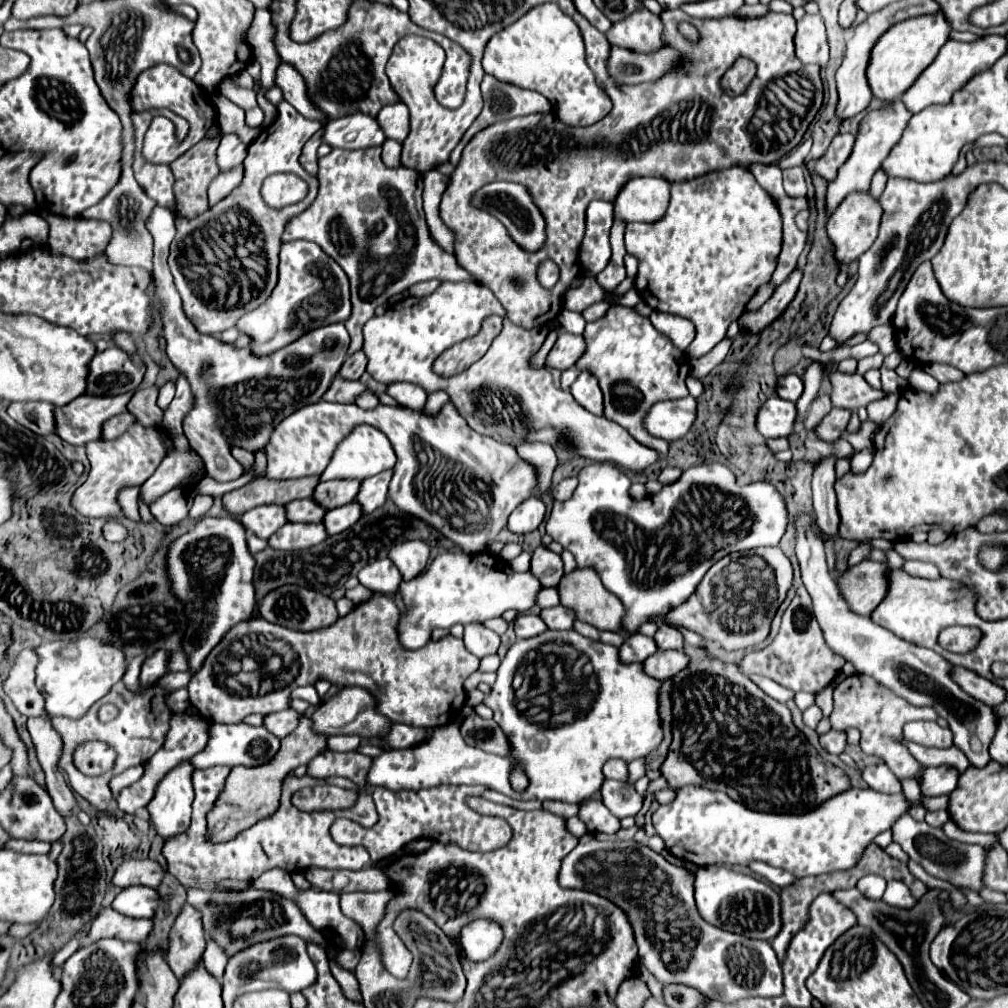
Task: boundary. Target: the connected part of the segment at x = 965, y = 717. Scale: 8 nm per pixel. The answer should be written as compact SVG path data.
M805 512L795 518L795 540L795 556L801 568L801 580L813 598L817 620L831 650L845 656L847 662L853 662L857 672L877 678L877 682L889 686L895 694L901 694L901 698L913 702L913 706L933 706L937 714L949 722L955 746L969 758L973 766L985 766L991 760L987 748L993 738L993 722L997 722L991 706L977 702L959 690L959 686L949 678L951 664L945 662L945 658L929 648L897 638L893 632L875 624L869 616L855 614L847 606L835 578L825 566L823 540L813 528L811 516Z

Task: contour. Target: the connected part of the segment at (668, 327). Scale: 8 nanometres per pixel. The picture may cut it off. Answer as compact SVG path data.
M652 312L649 319L653 326L669 337L679 350L687 350L687 346L693 342L693 324L689 320L662 312Z

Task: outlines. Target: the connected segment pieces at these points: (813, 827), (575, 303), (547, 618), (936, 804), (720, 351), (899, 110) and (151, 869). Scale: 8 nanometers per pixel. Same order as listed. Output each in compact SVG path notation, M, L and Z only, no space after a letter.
M681 786L675 790L675 800L671 804L663 804L653 812L653 828L663 838L665 848L691 864L707 866L707 864L733 864L733 866L749 866L753 860L765 862L775 868L783 868L797 878L803 876L817 876L835 870L849 870L853 868L869 842L889 830L893 822L909 810L909 802L903 794L881 794L871 788L849 788L833 798L825 800L817 808L805 814L771 814L771 812L757 812L747 808L741 802L731 800L725 792L709 790L703 786Z
M586 276L581 286L569 289L563 294L561 302L563 302L563 308L567 310L583 312L587 306L605 300L605 296L607 292L597 284L597 280L593 276Z
M555 606L555 608L545 608L541 610L541 618L551 630L571 630L575 622L575 612L565 608L565 606Z
M921 796L921 806L923 806L927 812L947 810L947 806L949 806L949 796Z
M725 338L725 340L721 340L711 352L707 352L705 356L693 360L693 362L691 362L691 376L695 376L695 378L705 378L717 364L723 362L723 358L727 356L727 352L729 352L729 348L731 348L731 342L733 342L731 338Z
M895 100L891 104L885 104L879 110L867 112L867 116L859 122L859 132L855 136L853 154L839 168L837 178L833 182L829 182L829 186L827 186L827 194L825 194L825 212L827 212L827 216L831 216L837 210L837 206L841 204L841 200L845 196L849 196L851 192L867 192L869 190L873 174L879 170L879 166L887 158L889 150L899 142L909 118L911 118L909 110L905 110L905 104L899 102L899 100Z
M151 858L127 860L117 868L117 872L113 876L113 884L119 888L127 888L133 884L157 888L161 884L163 876L165 876L165 870L157 860L151 860Z

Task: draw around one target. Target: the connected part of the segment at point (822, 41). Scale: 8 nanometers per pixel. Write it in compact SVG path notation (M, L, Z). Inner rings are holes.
M805 14L797 22L795 48L797 48L797 58L801 58L801 62L805 64L825 66L829 62L825 24L819 14Z

